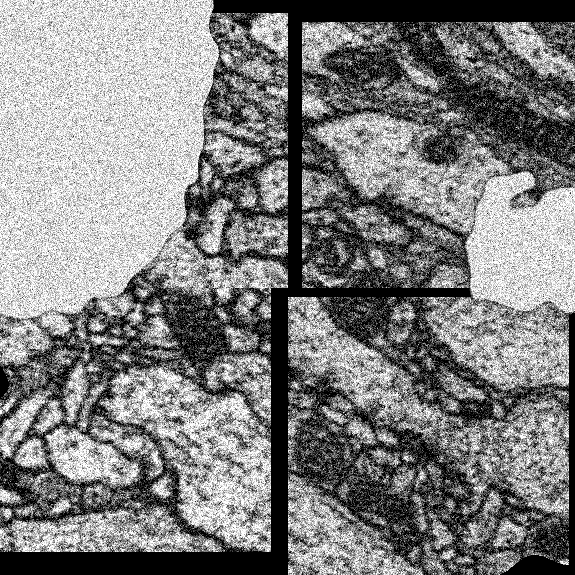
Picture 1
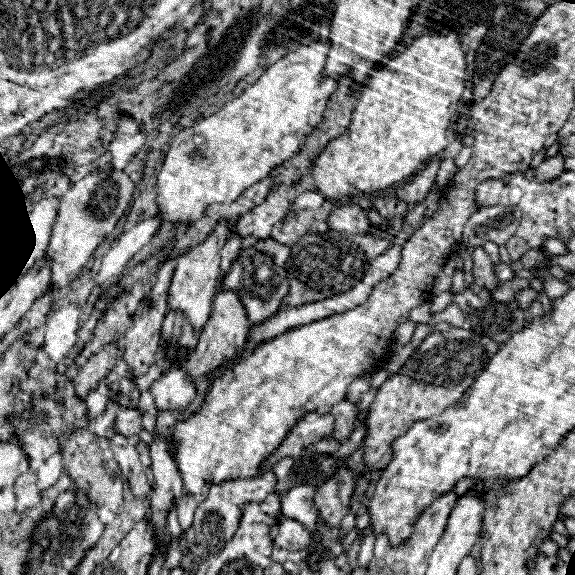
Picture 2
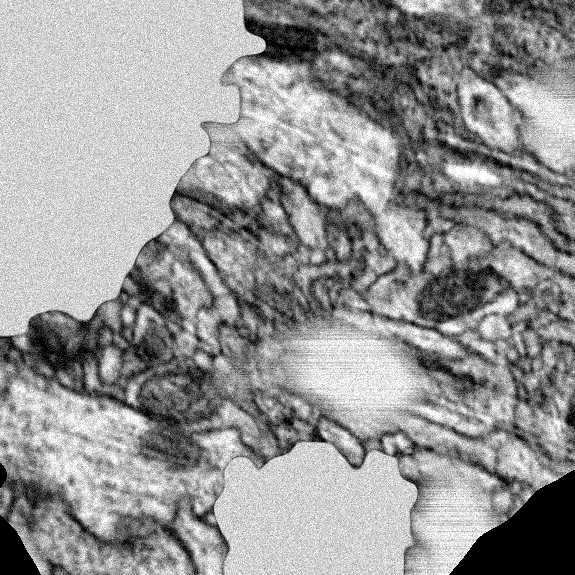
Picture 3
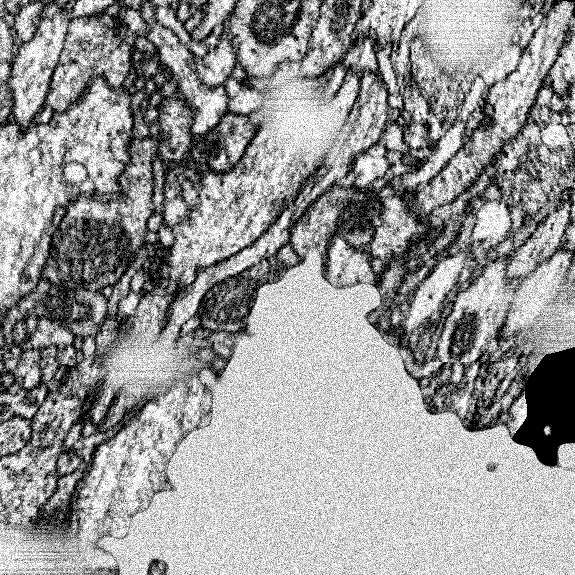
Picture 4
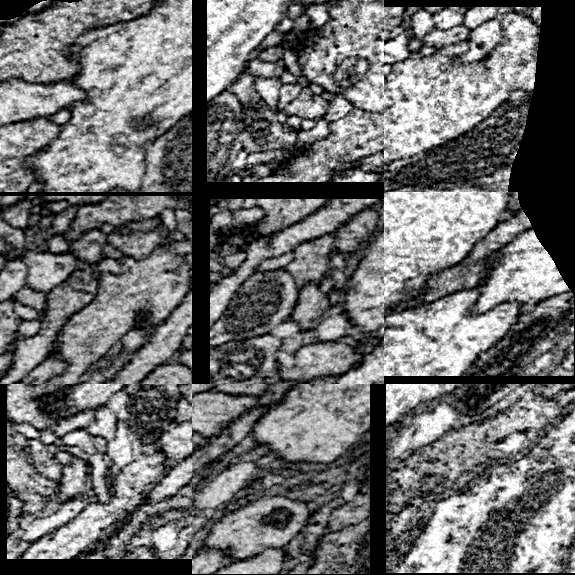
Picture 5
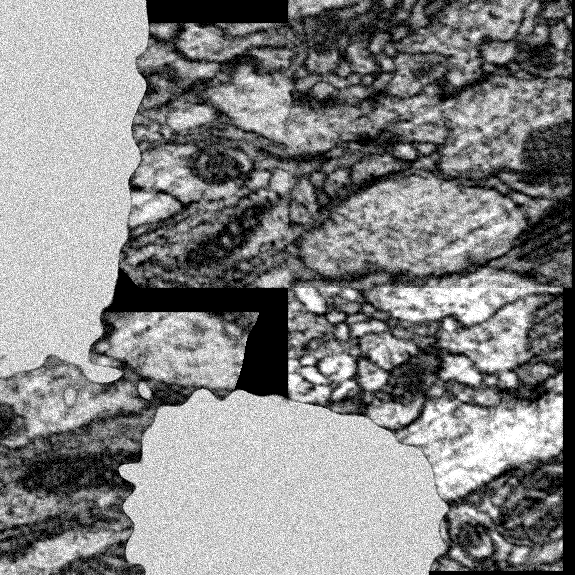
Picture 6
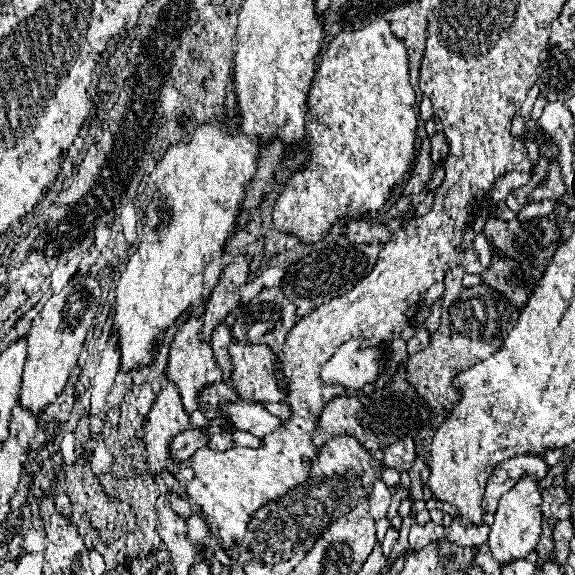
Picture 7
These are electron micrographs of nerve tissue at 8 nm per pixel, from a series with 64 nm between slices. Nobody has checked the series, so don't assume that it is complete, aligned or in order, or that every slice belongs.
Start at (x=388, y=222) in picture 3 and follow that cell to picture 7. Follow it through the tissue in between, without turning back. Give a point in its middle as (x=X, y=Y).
(x=190, y=366)

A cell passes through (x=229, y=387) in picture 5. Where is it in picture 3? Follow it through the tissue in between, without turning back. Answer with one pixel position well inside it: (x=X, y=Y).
(x=341, y=241)

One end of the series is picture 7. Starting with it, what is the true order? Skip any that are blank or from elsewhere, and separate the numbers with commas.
7, 1, 6, 2, 4, 5, 3

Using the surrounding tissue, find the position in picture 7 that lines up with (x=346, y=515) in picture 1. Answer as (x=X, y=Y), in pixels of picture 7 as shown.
(x=536, y=294)

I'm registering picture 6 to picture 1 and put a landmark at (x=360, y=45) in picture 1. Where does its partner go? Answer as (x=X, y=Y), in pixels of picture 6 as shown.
(x=202, y=183)

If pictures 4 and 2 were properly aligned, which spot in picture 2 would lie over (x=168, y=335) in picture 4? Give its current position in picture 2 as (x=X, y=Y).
(x=399, y=237)

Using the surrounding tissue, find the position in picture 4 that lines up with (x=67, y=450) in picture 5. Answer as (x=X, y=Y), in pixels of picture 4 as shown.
(x=409, y=127)

